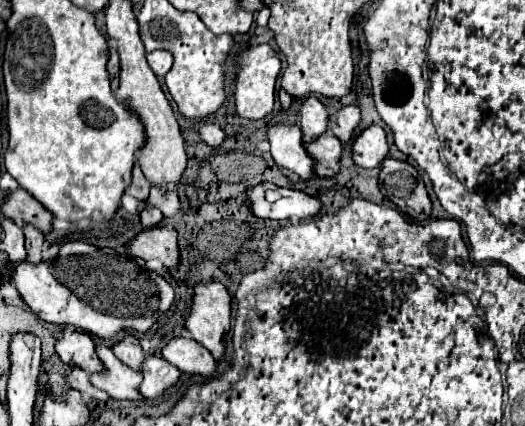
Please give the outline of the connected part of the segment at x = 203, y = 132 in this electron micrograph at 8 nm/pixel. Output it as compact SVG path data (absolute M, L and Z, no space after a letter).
M202 124L198 128L198 136L210 146L220 146L224 142L224 132L216 124Z

